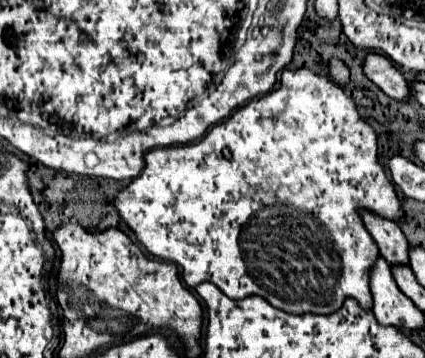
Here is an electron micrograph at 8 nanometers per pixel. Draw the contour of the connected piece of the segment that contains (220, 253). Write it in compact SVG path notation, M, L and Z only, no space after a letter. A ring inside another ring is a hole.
M308 68L284 70L282 84L278 90L264 94L262 98L254 98L242 108L238 108L230 118L218 122L208 130L208 134L192 144L170 146L170 148L154 148L144 158L142 172L114 196L114 206L118 216L128 224L128 228L136 234L138 242L156 258L174 262L182 268L182 278L190 288L196 288L202 282L214 282L228 298L242 300L246 296L262 296L268 304L284 310L288 314L332 314L342 308L346 298L358 300L358 304L366 310L372 310L372 294L370 294L370 270L374 260L378 260L380 252L376 242L368 234L360 212L368 210L380 218L400 222L404 218L404 210L396 196L392 182L386 178L384 168L378 162L378 136L372 126L358 114L352 98L344 94L344 88L332 82L328 76L316 74ZM222 150L230 150L230 158L224 158ZM290 194L294 194L294 214L290 214Z

